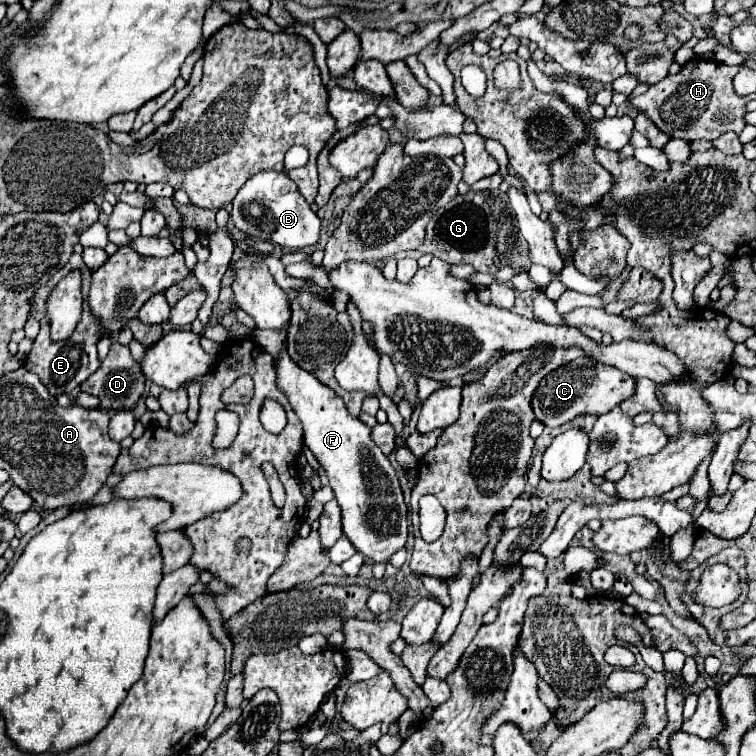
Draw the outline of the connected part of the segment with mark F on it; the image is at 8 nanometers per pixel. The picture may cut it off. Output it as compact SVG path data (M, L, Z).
M287 347L281 349L275 359L275 373L277 387L285 393L295 415L303 423L305 445L325 469L329 485L335 491L335 499L343 511L343 533L365 557L375 563L387 561L407 543L409 511L403 501L399 477L383 451L375 445L371 427L359 417L353 417L331 387L323 385L313 373L301 369L287 353Z

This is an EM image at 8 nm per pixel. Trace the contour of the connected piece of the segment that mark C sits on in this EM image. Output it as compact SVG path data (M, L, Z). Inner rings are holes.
M581 357L577 361L571 361L541 381L537 391L533 393L533 411L535 417L547 425L547 427L559 427L583 413L589 415L603 415L617 407L621 401L633 397L635 393L635 379L627 373L621 373L619 369L613 369L611 365L593 361L591 357Z

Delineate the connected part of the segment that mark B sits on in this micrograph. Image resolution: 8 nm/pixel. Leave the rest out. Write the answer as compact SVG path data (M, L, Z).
M277 171L255 173L241 187L241 191L237 193L231 205L233 205L231 219L235 227L249 237L271 241L291 249L301 249L319 241L321 221L311 211L309 203L301 197L301 193L297 191L297 185L285 173L277 173Z

